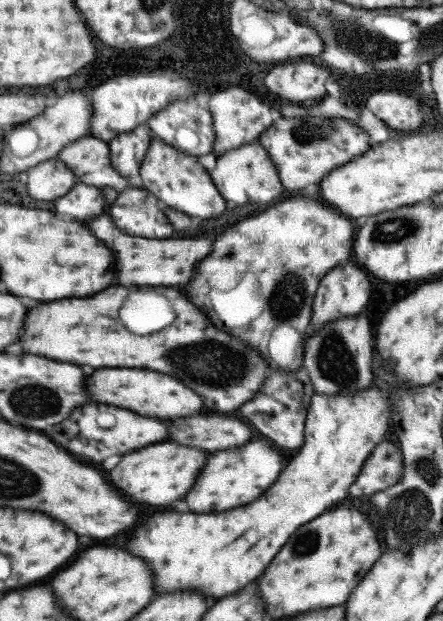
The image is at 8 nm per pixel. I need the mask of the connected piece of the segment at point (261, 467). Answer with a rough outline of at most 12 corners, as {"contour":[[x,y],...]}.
{"contour":[[267,438],[207,456],[183,502],[223,512],[255,500],[283,458]]}

